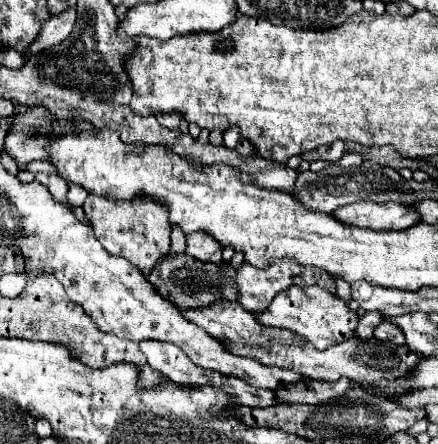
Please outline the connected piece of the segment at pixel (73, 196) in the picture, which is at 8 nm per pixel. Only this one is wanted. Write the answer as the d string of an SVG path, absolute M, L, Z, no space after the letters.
M69 183L67 201L75 207L82 206L89 193L79 184Z

